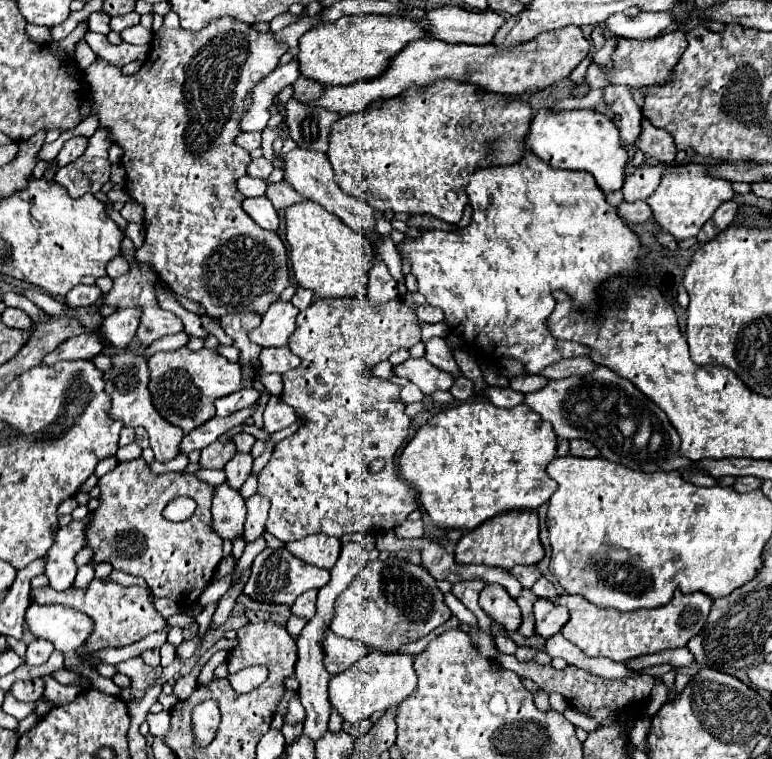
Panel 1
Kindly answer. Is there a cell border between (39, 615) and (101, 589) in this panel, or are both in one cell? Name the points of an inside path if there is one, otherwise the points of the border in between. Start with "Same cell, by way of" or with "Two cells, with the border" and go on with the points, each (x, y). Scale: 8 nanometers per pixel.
Two cells, with the border (31, 602), (42, 605), (60, 604), (87, 614), (92, 620), (92, 632), (88, 635), (85, 643)

